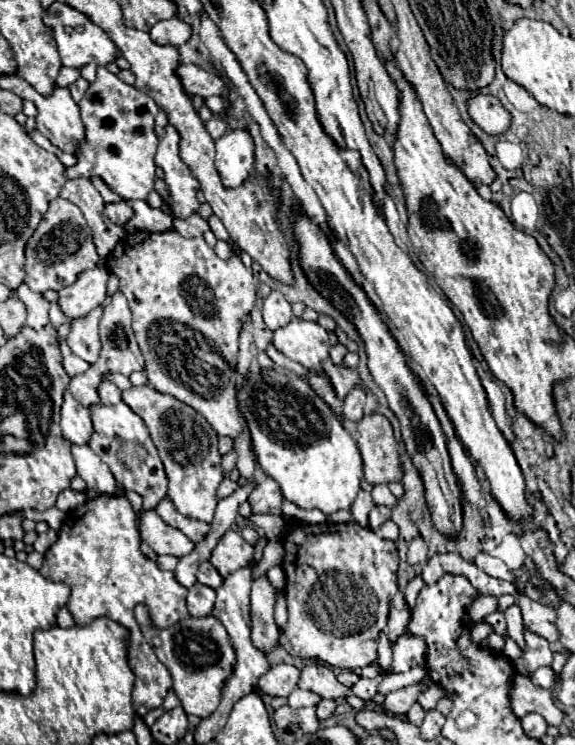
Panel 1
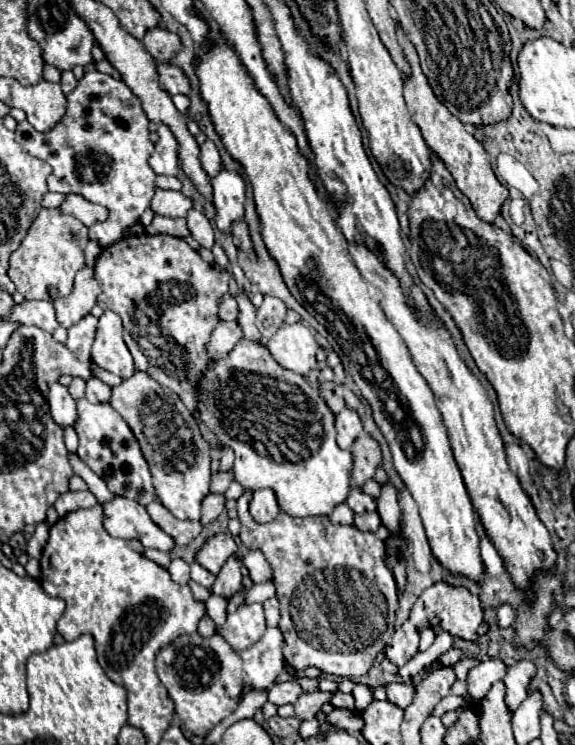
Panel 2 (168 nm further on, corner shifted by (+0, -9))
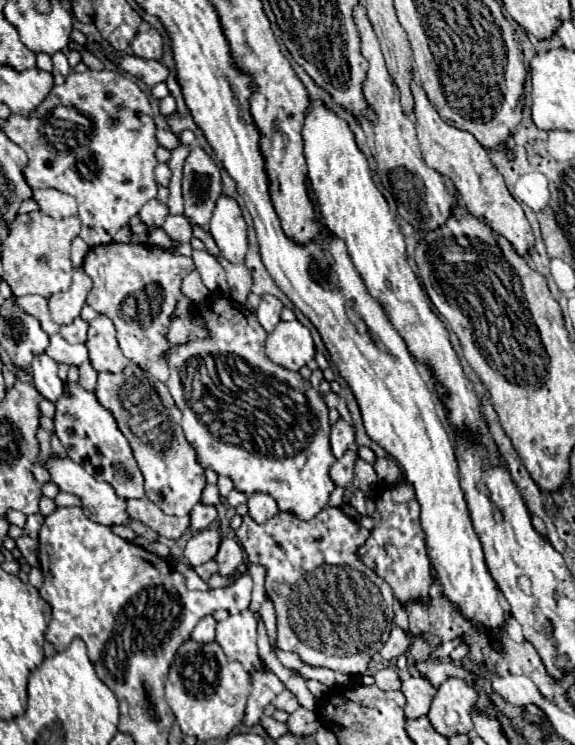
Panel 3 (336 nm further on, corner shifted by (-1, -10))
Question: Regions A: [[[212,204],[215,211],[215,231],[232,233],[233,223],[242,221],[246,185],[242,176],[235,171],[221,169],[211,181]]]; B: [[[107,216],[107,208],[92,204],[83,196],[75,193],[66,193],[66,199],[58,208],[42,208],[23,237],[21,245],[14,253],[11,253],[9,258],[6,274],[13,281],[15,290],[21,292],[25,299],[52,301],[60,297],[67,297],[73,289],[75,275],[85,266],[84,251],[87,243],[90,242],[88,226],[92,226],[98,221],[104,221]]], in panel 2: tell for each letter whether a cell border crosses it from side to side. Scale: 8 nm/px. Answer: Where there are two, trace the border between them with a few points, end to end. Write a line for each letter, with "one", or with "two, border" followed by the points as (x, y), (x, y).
A: one
B: two, border (58, 208), (63, 213), (73, 215), (87, 227)

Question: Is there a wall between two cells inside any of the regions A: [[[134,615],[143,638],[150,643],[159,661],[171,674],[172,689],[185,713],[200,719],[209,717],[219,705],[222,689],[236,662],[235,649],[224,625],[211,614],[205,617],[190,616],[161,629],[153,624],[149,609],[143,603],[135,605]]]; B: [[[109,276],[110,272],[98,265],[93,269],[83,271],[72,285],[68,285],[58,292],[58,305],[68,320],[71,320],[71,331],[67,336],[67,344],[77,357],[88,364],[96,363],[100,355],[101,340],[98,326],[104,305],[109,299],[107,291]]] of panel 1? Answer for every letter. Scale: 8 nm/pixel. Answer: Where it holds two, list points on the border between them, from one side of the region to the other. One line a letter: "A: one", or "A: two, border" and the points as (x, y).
A: one
B: two, border (103, 306), (97, 306), (83, 316), (71, 320)

